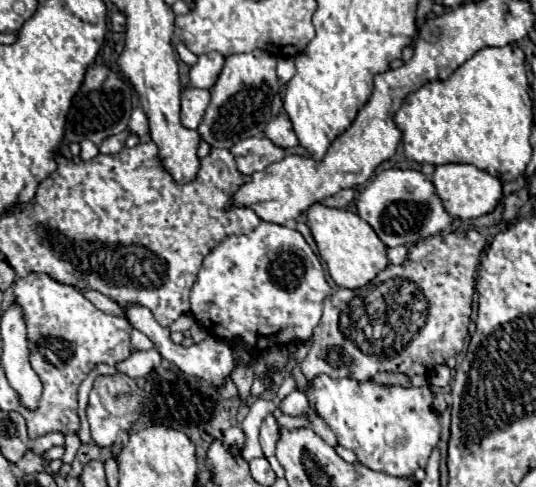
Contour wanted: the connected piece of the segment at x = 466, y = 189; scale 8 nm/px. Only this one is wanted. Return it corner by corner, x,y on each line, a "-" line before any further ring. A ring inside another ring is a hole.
472,164
436,166
434,176
432,176
432,184
434,184
436,194
440,196
444,208
448,210
448,214
452,218
460,218
460,220
472,220
472,218
492,212
494,206
498,204
498,200
502,198
502,182
498,178
490,176
488,172
478,170

